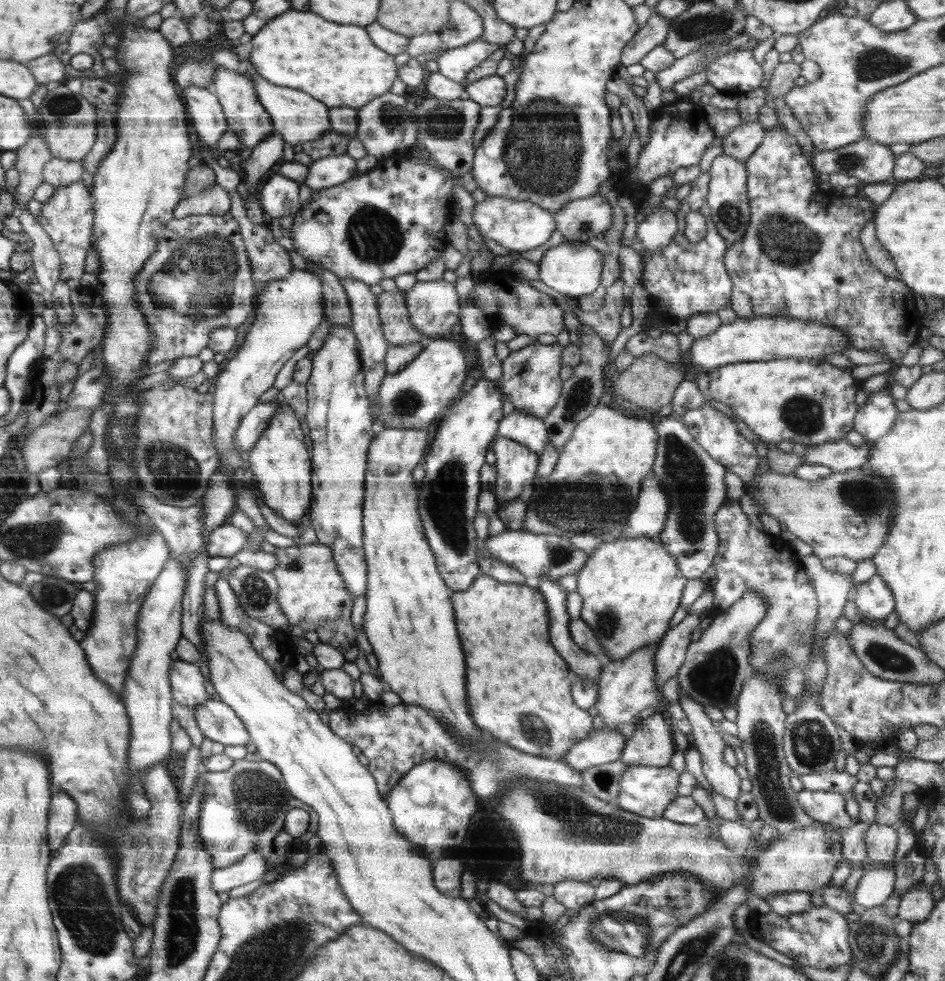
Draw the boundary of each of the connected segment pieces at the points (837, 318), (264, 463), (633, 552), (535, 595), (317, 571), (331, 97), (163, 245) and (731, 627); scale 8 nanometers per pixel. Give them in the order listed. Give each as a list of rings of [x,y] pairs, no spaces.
[[[775,126],[770,130],[765,130],[764,138],[760,146],[754,150],[754,154],[743,162],[747,172],[748,203],[750,203],[750,222],[746,228],[746,234],[740,242],[734,242],[732,246],[727,246],[724,255],[724,265],[729,280],[732,284],[731,290],[731,310],[739,319],[754,319],[755,317],[781,317],[802,322],[818,322],[824,326],[831,326],[832,329],[839,331],[848,341],[849,346],[856,350],[876,352],[884,355],[886,360],[891,363],[898,363],[908,352],[908,349],[920,339],[920,332],[923,322],[915,304],[915,294],[897,279],[887,278],[876,267],[872,266],[862,243],[860,242],[860,231],[868,221],[874,222],[874,215],[878,205],[867,197],[842,196],[836,190],[824,192],[818,187],[818,174],[813,170],[812,164],[802,154],[799,142],[794,135],[786,130]]]
[[[289,404],[266,426],[249,453],[250,470],[255,479],[254,488],[264,496],[264,504],[274,510],[280,518],[296,525],[304,514],[309,514],[312,502],[311,457],[304,443],[300,422]]]
[[[618,536],[614,542],[602,545],[586,560],[576,575],[577,592],[582,596],[580,618],[592,629],[604,648],[605,661],[624,660],[632,652],[661,642],[671,629],[670,620],[680,605],[686,578],[680,574],[676,560],[663,548],[659,538],[624,538]]]
[[[479,574],[466,590],[454,591],[450,600],[452,600],[453,604],[458,636],[460,636],[462,648],[464,648],[464,656],[466,656],[466,700],[468,700],[468,712],[470,712],[475,726],[482,729],[487,735],[501,740],[526,754],[553,760],[559,760],[564,757],[574,744],[592,732],[594,728],[593,718],[588,711],[584,711],[574,704],[571,695],[571,670],[568,668],[566,661],[554,652],[554,648],[550,644],[550,636],[548,636],[548,620],[550,620],[550,615],[547,612],[548,606],[546,606],[543,594],[536,588],[536,584],[534,582],[527,584],[500,582],[487,574]]]
[[[317,542],[308,545],[295,546],[277,549],[275,551],[276,567],[272,570],[274,578],[277,580],[278,593],[276,593],[276,602],[282,610],[282,614],[286,614],[286,620],[290,625],[300,626],[304,631],[317,632],[319,640],[322,643],[328,643],[338,652],[341,652],[347,661],[355,662],[361,648],[356,643],[356,631],[351,620],[351,612],[353,607],[353,597],[350,596],[342,574],[336,568],[334,556],[326,546],[318,545]]]
[[[288,10],[278,18],[270,19],[252,36],[250,46],[252,50],[249,61],[260,76],[278,86],[298,88],[326,106],[350,106],[359,110],[366,102],[388,92],[390,86],[398,79],[398,66],[394,62],[394,56],[376,48],[362,26],[328,22],[314,12]]]
[[[230,212],[226,214],[194,214],[186,218],[172,219],[158,238],[156,252],[146,266],[134,278],[136,297],[142,314],[157,336],[148,354],[148,363],[197,356],[207,347],[210,334],[217,329],[236,329],[256,308],[257,293],[251,275],[252,268],[240,234],[239,224]]]
[[[746,590],[744,596],[730,608],[716,614],[703,632],[698,632],[686,650],[686,660],[678,670],[679,694],[688,694],[705,708],[716,706],[720,710],[735,707],[744,680],[751,674],[750,633],[766,613],[766,600],[756,590]]]

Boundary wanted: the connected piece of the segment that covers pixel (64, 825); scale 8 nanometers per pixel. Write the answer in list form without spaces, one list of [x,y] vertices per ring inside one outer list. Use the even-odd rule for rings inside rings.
[[[60,792],[53,793],[50,802],[48,837],[52,850],[58,850],[65,845],[68,833],[79,823],[78,805],[70,795]]]

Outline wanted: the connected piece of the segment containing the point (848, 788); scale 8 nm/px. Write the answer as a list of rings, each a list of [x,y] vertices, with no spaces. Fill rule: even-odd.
[[[836,769],[826,773],[809,773],[798,777],[805,790],[829,791],[844,795],[852,793],[854,786],[859,782],[857,776],[852,776],[846,771],[837,772]]]

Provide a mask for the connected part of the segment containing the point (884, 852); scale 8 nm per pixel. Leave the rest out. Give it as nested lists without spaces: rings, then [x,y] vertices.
[[[876,822],[872,823],[865,833],[865,844],[870,863],[878,862],[882,866],[886,866],[888,862],[896,860],[894,854],[897,844],[897,832],[893,827],[880,826]]]

